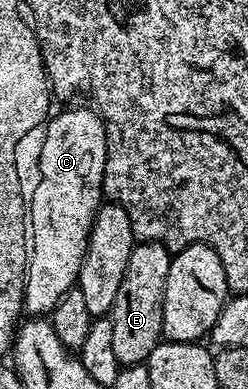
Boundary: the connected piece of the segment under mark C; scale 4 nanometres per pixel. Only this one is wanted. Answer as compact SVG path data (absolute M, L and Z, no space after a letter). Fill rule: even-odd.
M94 108L63 109L42 130L43 146L39 149L39 182L29 193L29 252L24 285L24 310L33 317L45 317L53 312L64 295L76 286L87 244L100 205L104 204L103 176L107 162L107 126Z

